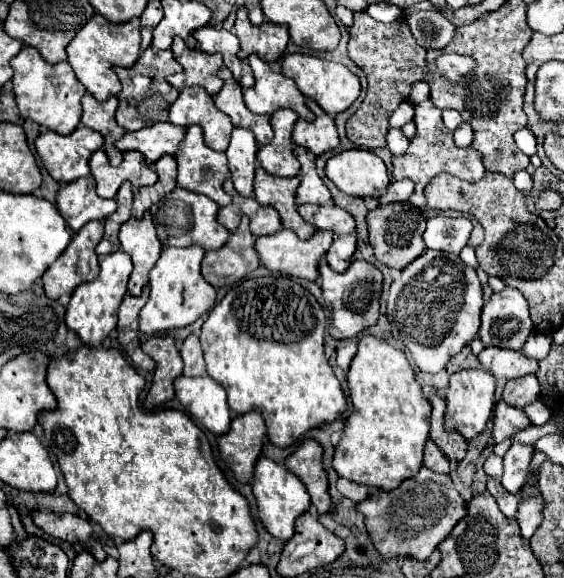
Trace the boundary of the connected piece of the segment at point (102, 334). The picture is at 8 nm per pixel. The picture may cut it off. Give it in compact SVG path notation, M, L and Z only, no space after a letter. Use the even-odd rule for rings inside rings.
M125 251L109 253L101 259L99 275L93 281L83 283L73 291L69 307L65 311L65 323L71 331L75 331L81 337L81 341L85 345L99 347L103 343L103 339L107 339L109 333L115 329L117 311L127 293L127 281L129 281L131 271L133 271L133 263L131 263L129 255L125 255Z

